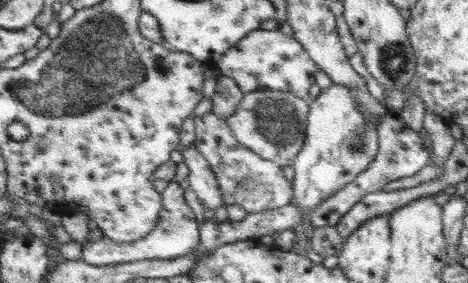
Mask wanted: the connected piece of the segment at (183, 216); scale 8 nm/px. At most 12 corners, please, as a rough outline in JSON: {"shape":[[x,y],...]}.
{"shape":[[184,189],[162,191],[162,219],[134,243],[102,237],[82,245],[96,267],[174,259],[200,245]]}

